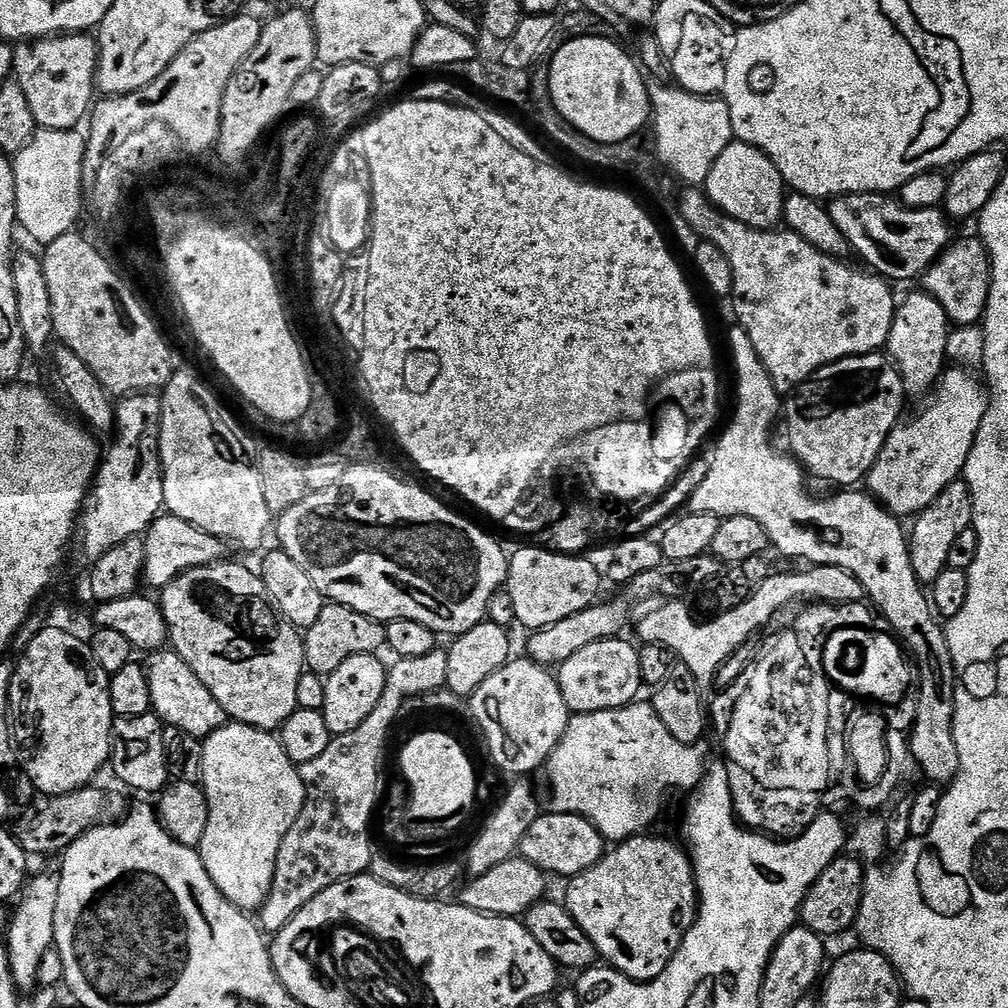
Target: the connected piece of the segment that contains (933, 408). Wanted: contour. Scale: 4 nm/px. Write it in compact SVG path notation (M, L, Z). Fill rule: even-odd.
M952 366L945 371L930 395L923 401L924 409L913 420L905 419L893 428L874 466L867 474L866 488L872 499L897 518L912 518L926 510L926 506L930 506L930 502L934 502L934 498L938 498L938 494L942 494L946 486L950 486L964 475L966 458L970 458L974 438L978 438L978 426L982 426L982 418L988 409L988 394L981 377L971 376L965 370L967 369L962 366Z

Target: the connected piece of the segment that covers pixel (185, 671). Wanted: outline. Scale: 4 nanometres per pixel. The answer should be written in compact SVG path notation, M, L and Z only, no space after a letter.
M161 650L151 653L146 660L146 671L150 682L150 698L152 712L159 716L169 728L186 730L186 734L196 736L204 741L207 736L214 734L224 727L226 717L222 706L206 686L198 679L198 674L186 666L186 662L175 650Z

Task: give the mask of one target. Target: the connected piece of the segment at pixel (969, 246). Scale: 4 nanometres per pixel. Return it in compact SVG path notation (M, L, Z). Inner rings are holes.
M972 234L965 240L953 239L948 249L941 254L922 277L923 291L928 292L946 310L949 321L956 326L979 325L990 298L992 267L986 246L979 235Z

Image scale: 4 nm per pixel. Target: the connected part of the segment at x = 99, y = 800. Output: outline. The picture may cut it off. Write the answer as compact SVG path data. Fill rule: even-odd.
M97 786L80 788L77 792L62 796L49 796L41 799L40 809L32 812L24 820L20 832L15 833L18 846L28 853L29 857L52 856L63 854L83 832L95 828L105 819L104 811L108 808L108 796Z

